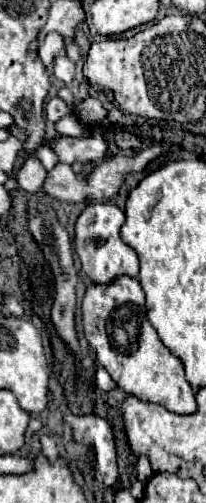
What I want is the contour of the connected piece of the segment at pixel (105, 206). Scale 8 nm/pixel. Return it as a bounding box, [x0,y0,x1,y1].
[75,202,139,284]

